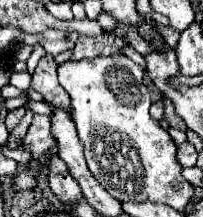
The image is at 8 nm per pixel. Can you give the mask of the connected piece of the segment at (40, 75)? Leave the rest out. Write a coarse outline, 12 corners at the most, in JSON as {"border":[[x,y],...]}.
{"border":[[44,54],[32,88],[46,102],[70,110],[70,98],[58,84],[58,64]]}

